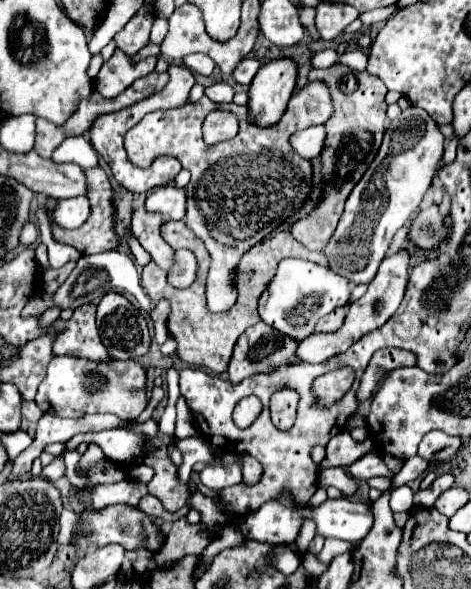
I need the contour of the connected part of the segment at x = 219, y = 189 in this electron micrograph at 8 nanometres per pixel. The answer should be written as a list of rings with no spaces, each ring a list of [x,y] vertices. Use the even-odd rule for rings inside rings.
[[[308,81],[288,103],[286,113],[278,123],[272,127],[258,127],[248,119],[248,107],[236,105],[236,103],[214,103],[206,95],[196,101],[188,103],[180,109],[170,111],[154,111],[148,113],[134,129],[126,133],[126,151],[128,159],[138,167],[148,167],[156,155],[174,155],[180,159],[182,167],[186,167],[192,177],[186,187],[188,191],[188,209],[186,209],[186,225],[204,241],[212,263],[208,269],[206,279],[206,297],[208,297],[208,309],[210,311],[228,311],[236,301],[236,287],[230,273],[236,269],[240,257],[244,251],[248,251],[252,245],[268,237],[278,225],[282,225],[288,219],[288,195],[306,195],[306,181],[312,181],[312,163],[308,159],[302,159],[298,153],[294,153],[290,145],[290,135],[294,131],[320,125],[332,117],[332,97],[328,93],[328,85],[324,81]],[[214,109],[226,109],[238,115],[240,119],[240,133],[230,139],[216,145],[204,143],[202,137],[202,123],[204,117]]]

